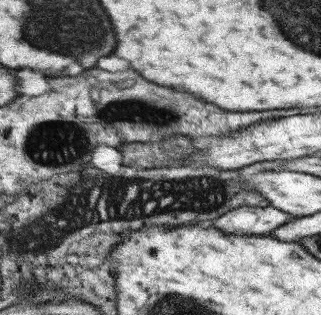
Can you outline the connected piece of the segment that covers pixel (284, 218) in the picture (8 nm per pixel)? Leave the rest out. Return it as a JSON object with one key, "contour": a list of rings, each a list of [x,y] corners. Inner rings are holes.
{"contour":[[[268,205],[268,207],[238,207],[210,223],[214,223],[214,227],[220,231],[264,237],[270,231],[276,231],[280,225],[290,223],[294,219],[296,217],[290,217],[288,213]]]}

